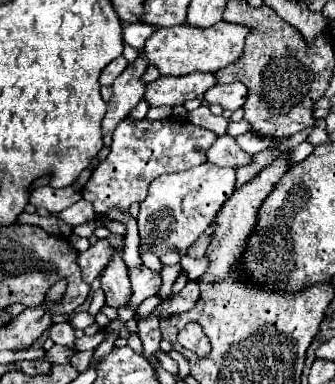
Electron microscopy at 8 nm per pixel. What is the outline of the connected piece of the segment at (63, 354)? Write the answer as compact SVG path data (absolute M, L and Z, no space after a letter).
M54 344L48 352L46 351L44 359L52 364L66 364L73 355L69 348Z

